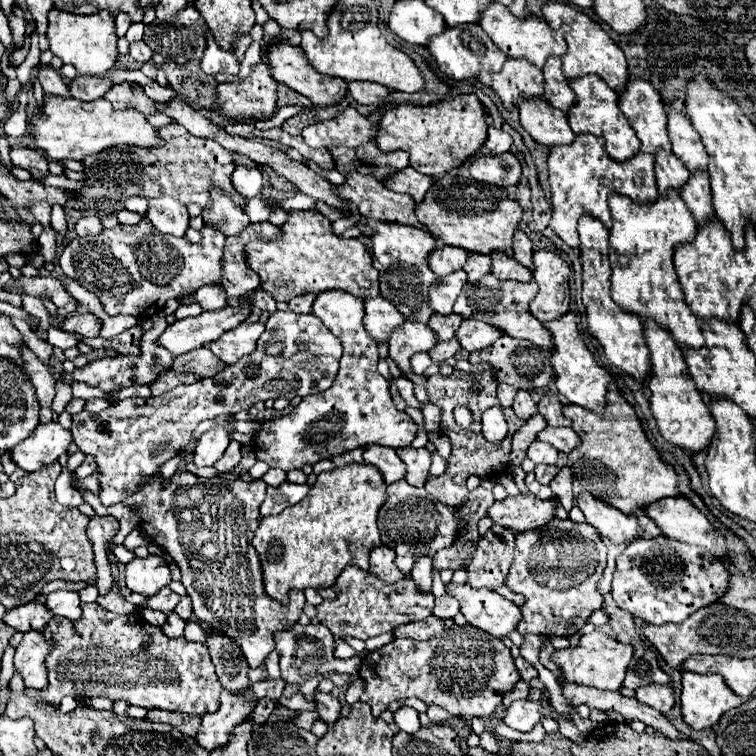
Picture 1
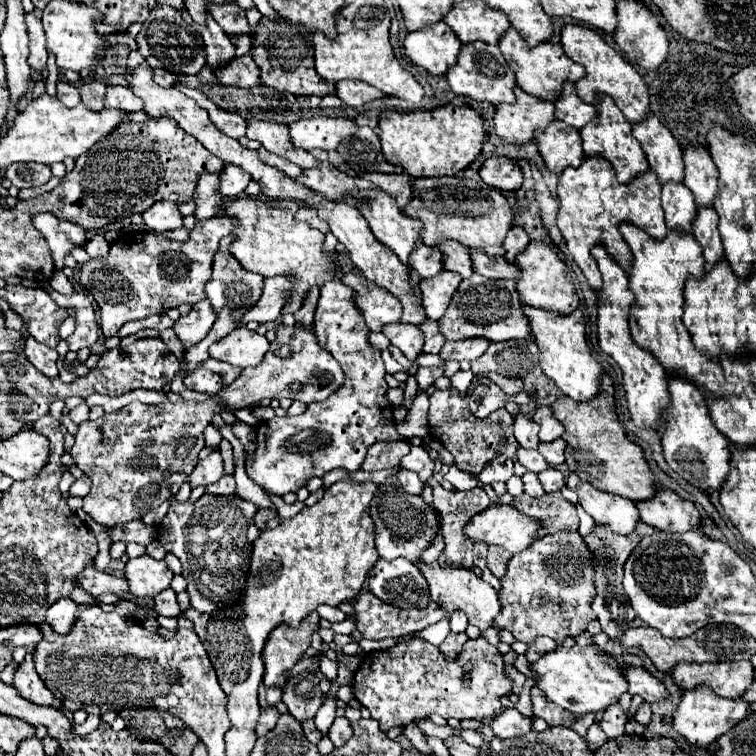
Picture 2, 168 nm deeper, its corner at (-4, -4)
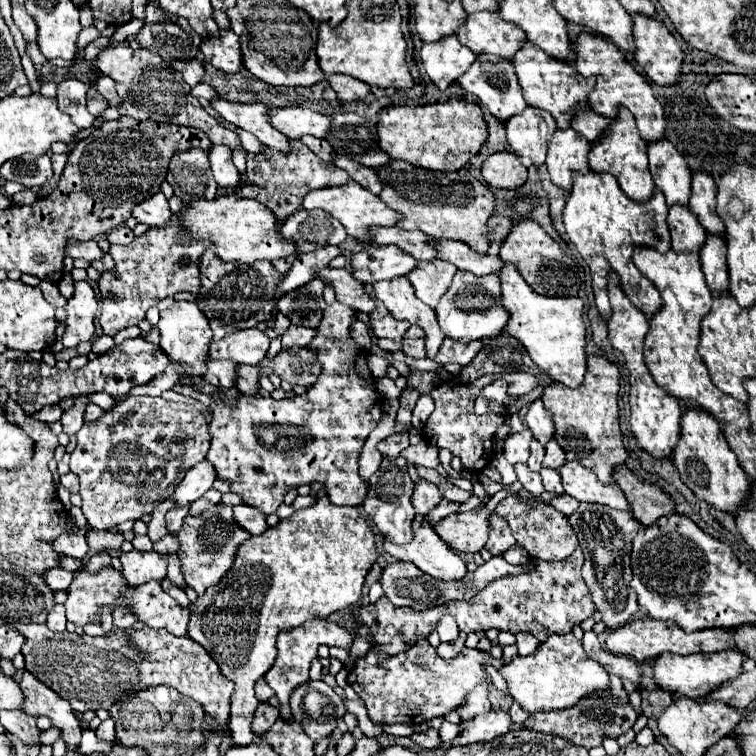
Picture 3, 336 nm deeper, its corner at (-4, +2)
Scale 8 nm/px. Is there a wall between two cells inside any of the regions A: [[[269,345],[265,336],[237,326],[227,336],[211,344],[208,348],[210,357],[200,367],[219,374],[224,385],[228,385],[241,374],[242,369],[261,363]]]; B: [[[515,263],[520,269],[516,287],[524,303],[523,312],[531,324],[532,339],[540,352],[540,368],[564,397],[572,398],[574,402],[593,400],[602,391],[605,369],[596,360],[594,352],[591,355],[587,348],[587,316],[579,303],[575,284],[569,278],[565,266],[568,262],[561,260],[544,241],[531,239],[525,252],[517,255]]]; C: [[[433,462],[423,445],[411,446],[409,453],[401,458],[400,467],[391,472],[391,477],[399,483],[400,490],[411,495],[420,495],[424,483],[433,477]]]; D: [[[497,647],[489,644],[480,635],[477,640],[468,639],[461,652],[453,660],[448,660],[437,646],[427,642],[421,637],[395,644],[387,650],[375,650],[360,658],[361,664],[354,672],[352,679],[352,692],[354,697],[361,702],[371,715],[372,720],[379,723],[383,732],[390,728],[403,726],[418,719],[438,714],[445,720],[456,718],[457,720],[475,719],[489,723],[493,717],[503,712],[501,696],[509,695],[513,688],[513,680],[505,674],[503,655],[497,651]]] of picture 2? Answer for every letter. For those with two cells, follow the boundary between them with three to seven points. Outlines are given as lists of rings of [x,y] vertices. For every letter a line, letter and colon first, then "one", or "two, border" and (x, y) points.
A: two, border (209, 357), (220, 359), (241, 369)
B: two, border (524, 305), (562, 314), (569, 313), (578, 306), (580, 307)
C: two, border (400, 467), (412, 470), (424, 482)
D: one

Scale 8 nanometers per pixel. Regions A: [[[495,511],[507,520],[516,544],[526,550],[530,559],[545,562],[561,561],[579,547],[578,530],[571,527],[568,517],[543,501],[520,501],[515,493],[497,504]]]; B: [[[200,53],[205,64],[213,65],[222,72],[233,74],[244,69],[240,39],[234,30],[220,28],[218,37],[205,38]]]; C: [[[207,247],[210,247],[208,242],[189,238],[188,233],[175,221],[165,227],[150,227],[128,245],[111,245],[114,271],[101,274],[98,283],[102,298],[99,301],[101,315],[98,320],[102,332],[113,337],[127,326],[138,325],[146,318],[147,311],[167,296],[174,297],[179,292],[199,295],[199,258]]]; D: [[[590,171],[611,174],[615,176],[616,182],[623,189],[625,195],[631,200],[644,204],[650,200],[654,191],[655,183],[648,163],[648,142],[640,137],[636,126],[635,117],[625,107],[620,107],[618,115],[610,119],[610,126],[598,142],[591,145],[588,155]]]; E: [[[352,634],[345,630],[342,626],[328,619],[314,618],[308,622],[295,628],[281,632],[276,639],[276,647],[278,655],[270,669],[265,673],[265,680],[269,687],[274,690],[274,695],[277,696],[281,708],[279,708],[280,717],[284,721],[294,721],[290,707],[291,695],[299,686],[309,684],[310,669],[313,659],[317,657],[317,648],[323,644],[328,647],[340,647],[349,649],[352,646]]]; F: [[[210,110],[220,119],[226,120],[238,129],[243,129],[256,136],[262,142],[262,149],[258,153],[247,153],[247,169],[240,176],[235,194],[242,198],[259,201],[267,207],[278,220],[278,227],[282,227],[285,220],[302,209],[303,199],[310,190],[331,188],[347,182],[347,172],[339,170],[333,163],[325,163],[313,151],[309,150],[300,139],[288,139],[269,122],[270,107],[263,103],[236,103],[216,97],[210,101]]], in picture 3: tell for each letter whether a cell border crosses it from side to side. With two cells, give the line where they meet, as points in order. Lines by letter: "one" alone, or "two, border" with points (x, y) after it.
A: one
B: one
C: one
D: one
E: one
F: two, border (288, 139), (289, 149), (287, 151), (280, 151), (268, 145), (262, 145)

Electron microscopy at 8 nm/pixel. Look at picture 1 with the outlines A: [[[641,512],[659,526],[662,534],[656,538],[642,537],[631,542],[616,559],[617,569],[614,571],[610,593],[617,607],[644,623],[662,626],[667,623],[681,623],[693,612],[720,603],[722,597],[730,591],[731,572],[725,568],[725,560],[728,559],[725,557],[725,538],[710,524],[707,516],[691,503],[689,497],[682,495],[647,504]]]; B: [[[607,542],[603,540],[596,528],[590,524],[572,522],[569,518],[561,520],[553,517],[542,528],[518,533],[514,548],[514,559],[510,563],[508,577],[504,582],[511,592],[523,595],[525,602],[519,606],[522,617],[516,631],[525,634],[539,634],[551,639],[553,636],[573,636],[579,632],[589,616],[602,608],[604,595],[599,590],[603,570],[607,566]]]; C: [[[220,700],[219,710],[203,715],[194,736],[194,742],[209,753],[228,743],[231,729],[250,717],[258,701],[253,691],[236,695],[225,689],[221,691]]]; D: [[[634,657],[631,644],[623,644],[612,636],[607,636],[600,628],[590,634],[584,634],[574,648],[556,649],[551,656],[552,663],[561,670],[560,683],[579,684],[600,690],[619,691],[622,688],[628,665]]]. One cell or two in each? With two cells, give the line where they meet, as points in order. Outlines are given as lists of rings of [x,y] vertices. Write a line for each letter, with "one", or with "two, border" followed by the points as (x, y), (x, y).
A: two, border (662, 533), (678, 541), (703, 545), (713, 554), (724, 556)
B: one
C: one
D: one

